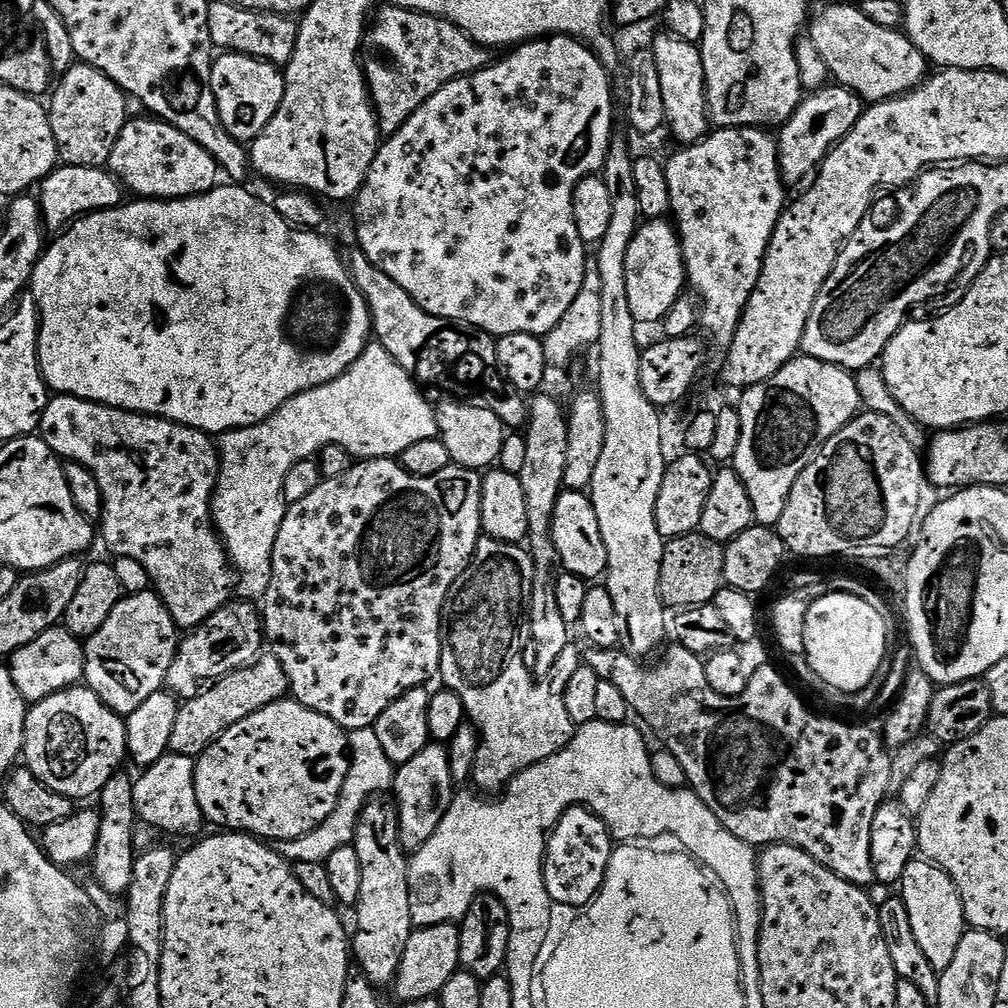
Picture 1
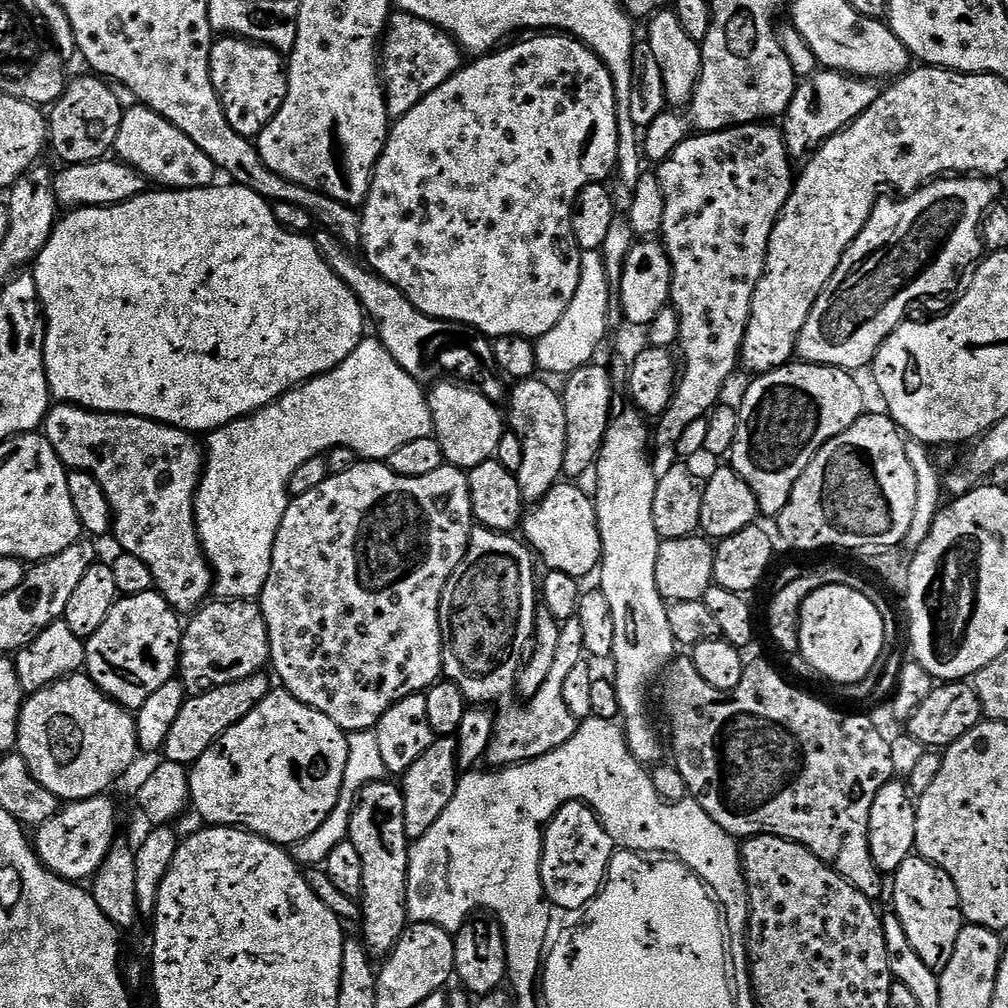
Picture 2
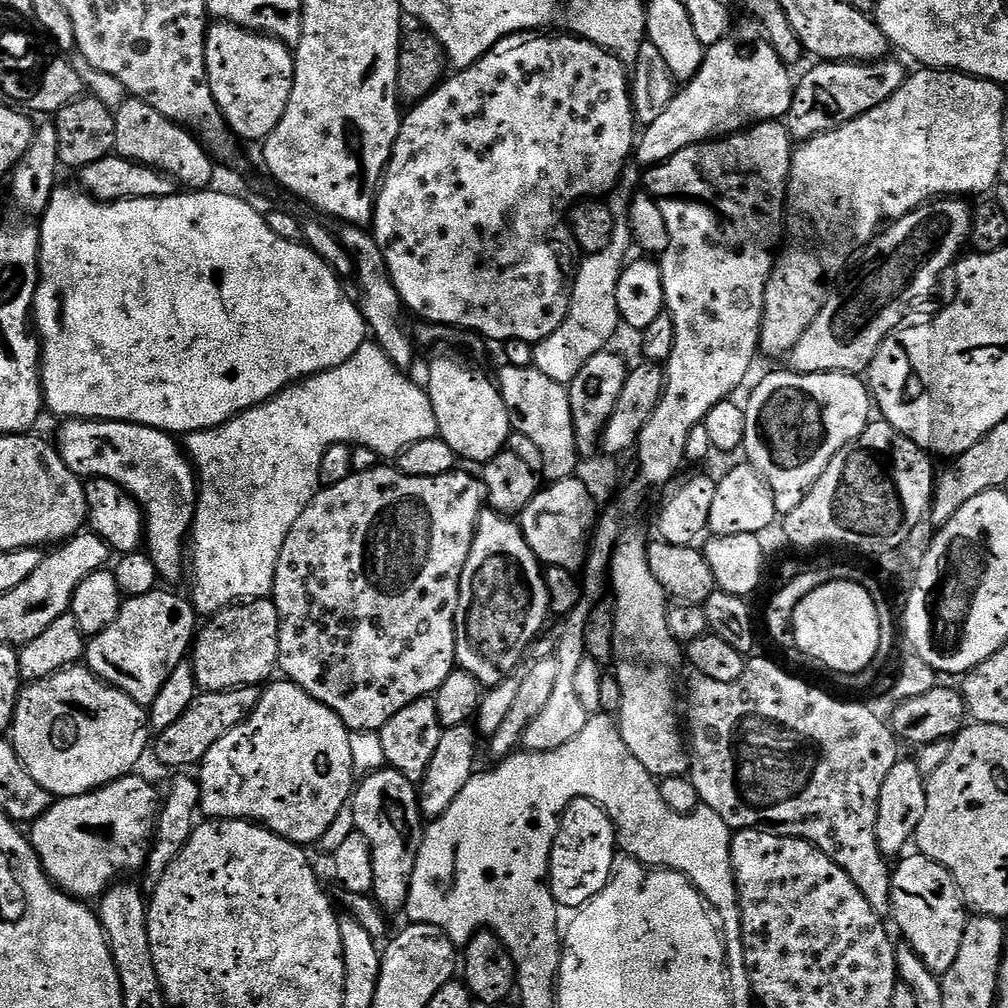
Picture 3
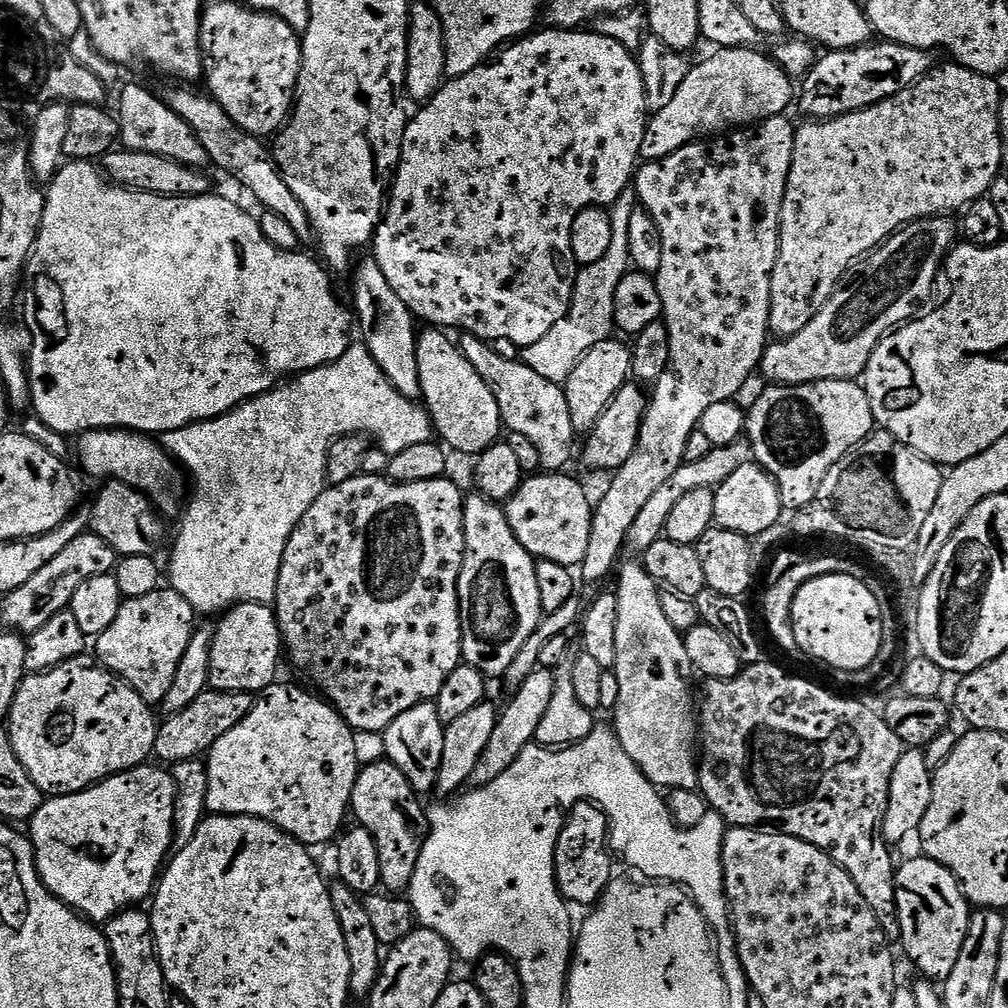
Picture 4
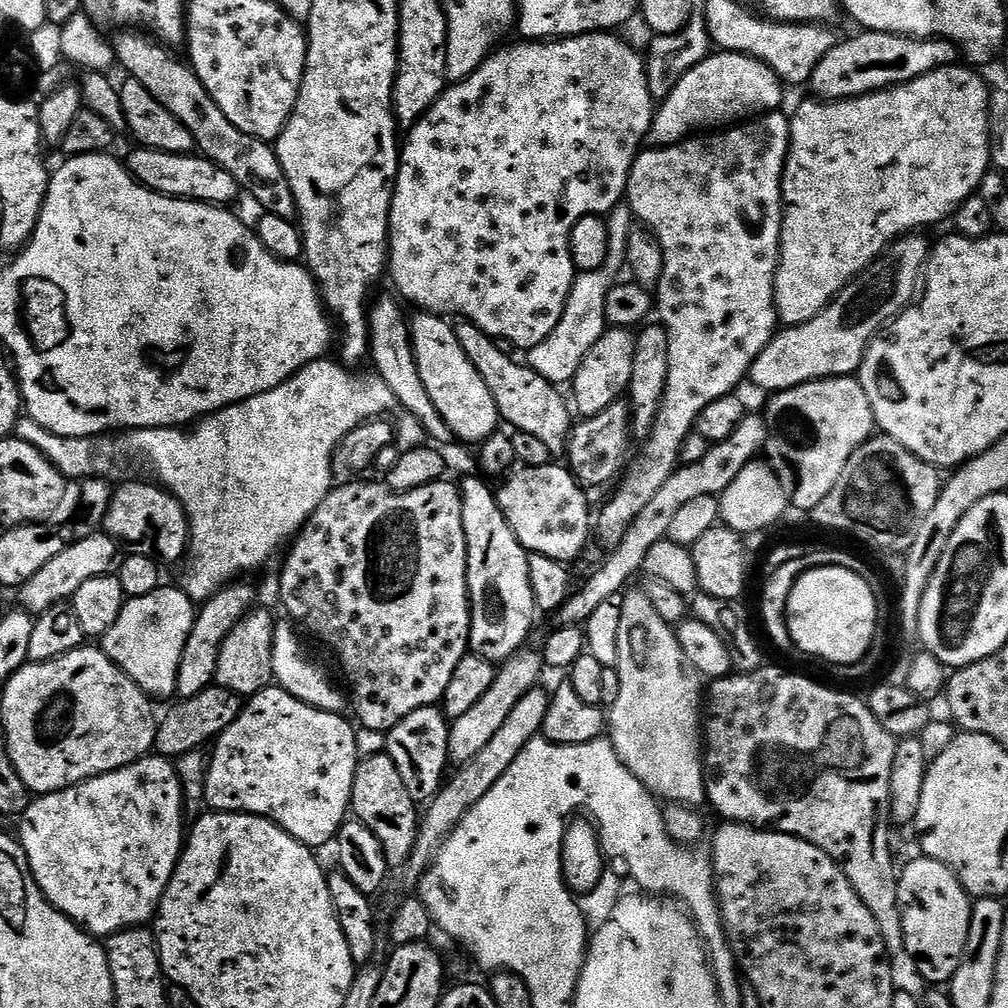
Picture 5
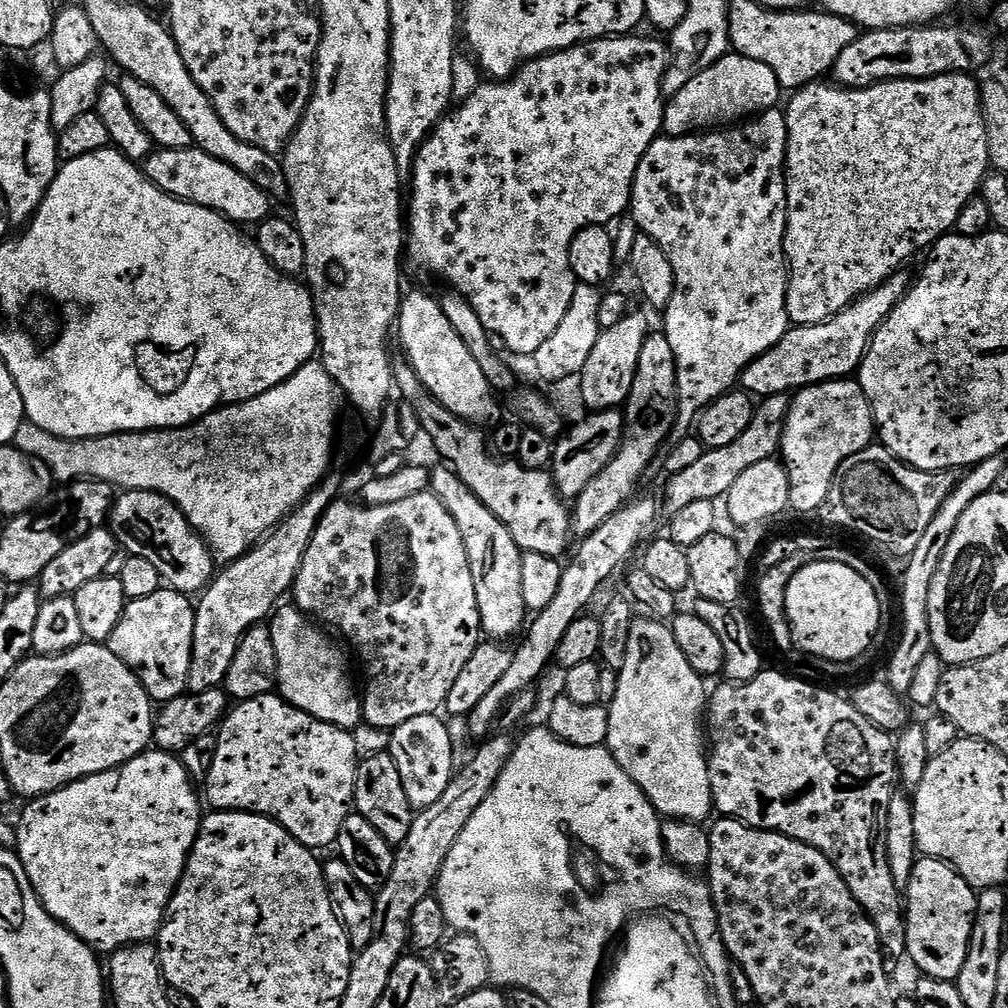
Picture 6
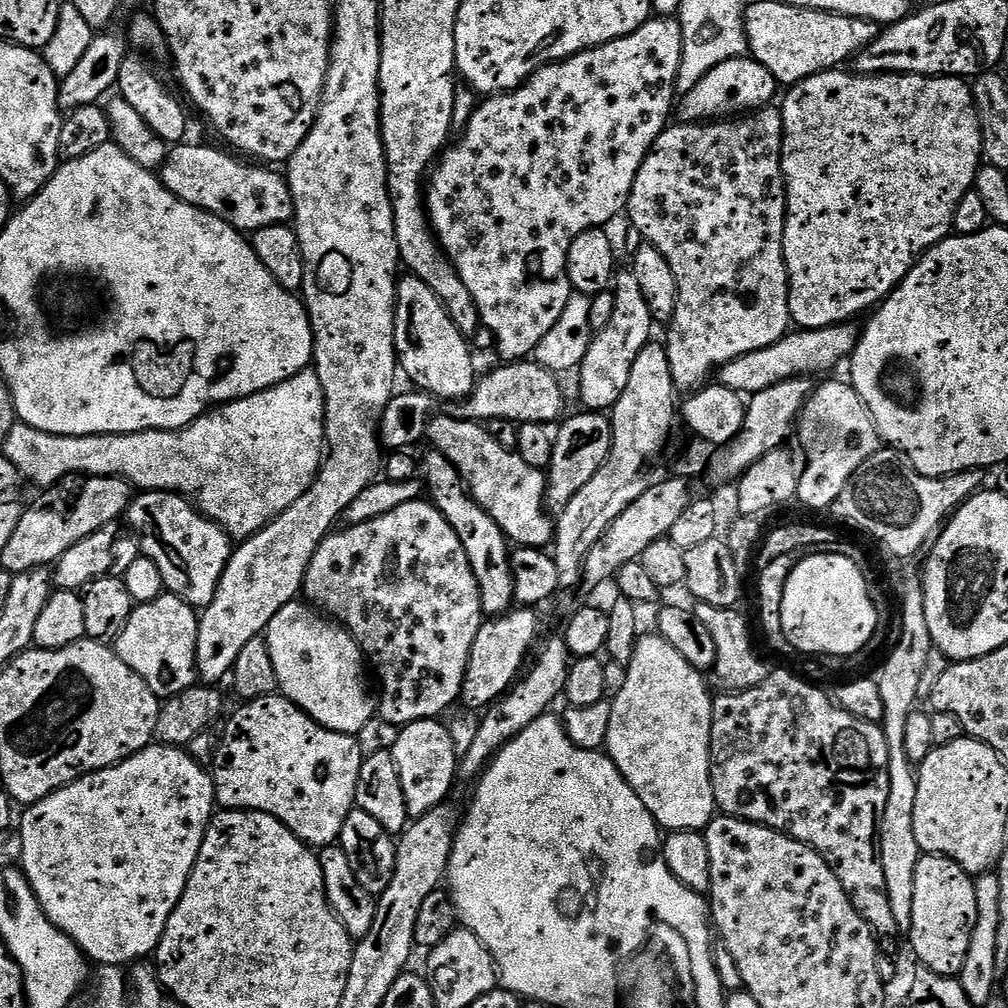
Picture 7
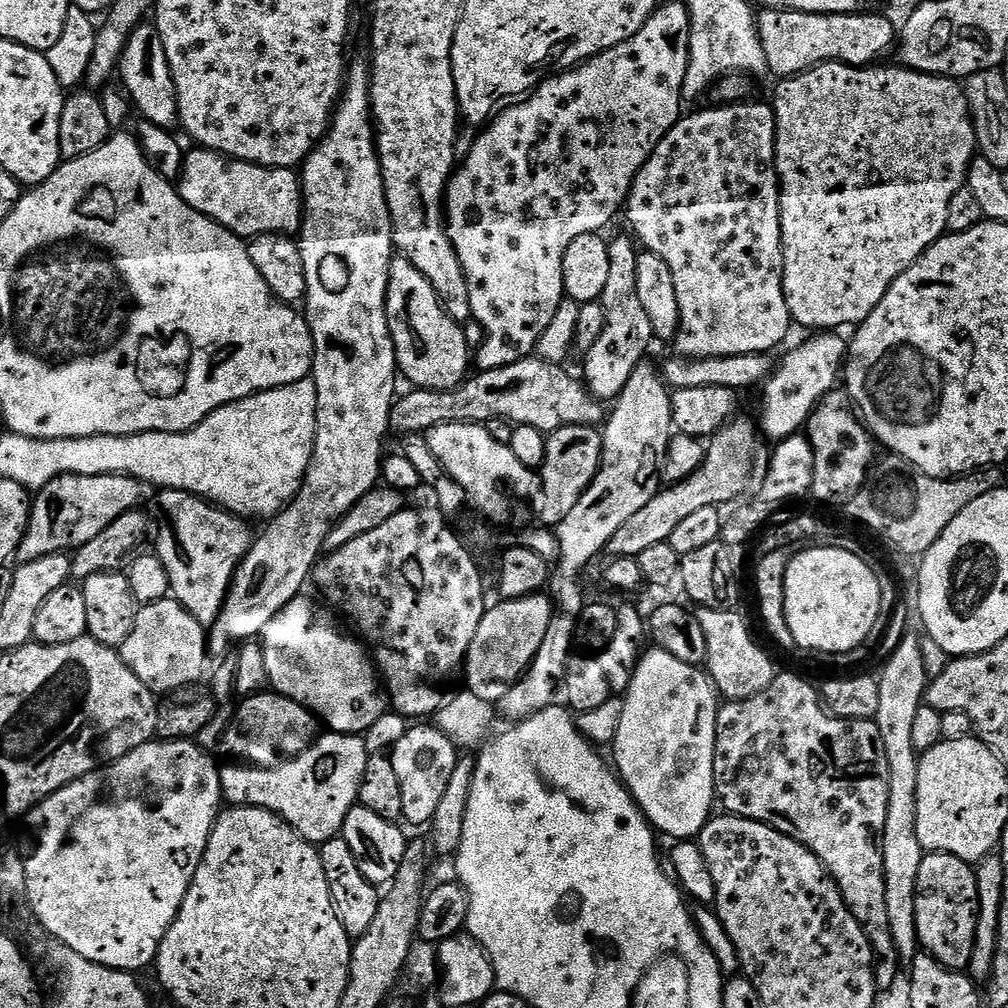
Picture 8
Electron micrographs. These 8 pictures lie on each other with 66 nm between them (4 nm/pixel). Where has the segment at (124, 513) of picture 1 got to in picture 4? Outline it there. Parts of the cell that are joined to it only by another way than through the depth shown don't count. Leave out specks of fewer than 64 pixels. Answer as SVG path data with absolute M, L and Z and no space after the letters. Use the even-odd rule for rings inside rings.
M99 428L93 432L79 433L74 452L80 455L80 464L92 476L120 480L138 489L152 501L161 517L179 517L186 500L186 480L175 460L156 444L151 435L123 428Z

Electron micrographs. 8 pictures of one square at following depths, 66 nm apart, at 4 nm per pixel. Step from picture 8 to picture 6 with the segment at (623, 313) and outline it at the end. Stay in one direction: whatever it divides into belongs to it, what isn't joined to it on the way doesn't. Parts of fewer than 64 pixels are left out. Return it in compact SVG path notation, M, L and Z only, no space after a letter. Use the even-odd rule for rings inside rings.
M636 310L629 311L627 316L622 318L615 326L603 329L594 342L594 350L590 350L590 358L586 358L586 366L580 371L578 383L580 383L580 400L592 412L604 412L608 408L619 409L627 404L628 395L634 386L634 374L638 370L638 354L642 354L642 342L646 342L650 325L642 313Z

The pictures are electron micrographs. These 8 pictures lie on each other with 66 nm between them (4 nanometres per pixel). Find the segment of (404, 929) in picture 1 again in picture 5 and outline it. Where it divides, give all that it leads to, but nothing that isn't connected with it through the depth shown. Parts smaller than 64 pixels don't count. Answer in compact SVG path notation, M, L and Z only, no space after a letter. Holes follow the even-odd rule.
M386 754L366 756L357 763L350 812L378 838L389 869L403 869L418 838L421 813L418 801L410 798L410 790L406 790L406 782L402 782L402 774L398 774L398 766L394 766Z

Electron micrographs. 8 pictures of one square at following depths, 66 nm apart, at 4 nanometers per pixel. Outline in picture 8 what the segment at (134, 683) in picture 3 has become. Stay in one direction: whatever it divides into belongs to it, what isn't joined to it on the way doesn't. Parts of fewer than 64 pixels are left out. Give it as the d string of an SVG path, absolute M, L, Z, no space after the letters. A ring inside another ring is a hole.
M175 598L150 602L137 607L134 618L134 630L130 630L130 638L122 642L118 650L122 662L141 680L150 691L157 694L177 692L180 688L196 686L201 683L204 676L204 663L210 660L208 645L206 643L206 630L194 617L182 607Z

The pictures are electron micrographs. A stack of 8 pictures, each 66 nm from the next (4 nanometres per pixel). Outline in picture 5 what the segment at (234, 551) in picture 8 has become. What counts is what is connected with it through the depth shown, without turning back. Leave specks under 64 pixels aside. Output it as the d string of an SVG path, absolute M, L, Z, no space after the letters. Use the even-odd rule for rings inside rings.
M128 480L125 484L115 485L102 528L117 545L140 544L139 555L158 558L164 566L176 564L183 556L185 559L190 544L188 522L180 501L163 487L152 484Z

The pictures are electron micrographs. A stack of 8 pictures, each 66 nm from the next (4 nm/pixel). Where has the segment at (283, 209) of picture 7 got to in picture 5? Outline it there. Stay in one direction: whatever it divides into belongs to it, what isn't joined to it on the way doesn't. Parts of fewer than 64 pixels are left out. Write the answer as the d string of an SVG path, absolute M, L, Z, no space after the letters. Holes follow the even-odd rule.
M133 147L133 152L126 159L126 167L136 183L163 196L173 196L176 200L197 200L203 204L217 206L231 205L231 200L238 195L234 178L222 167L210 162L204 156L187 152L170 154L153 148Z

